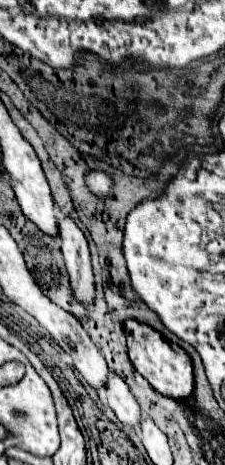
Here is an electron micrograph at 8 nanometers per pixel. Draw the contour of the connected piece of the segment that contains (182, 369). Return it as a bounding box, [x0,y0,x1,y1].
[124,321,194,399]

